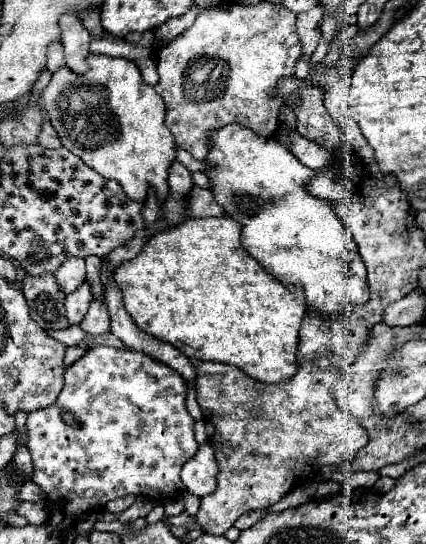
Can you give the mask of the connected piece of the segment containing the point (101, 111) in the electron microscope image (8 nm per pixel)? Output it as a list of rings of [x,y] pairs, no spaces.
[[[90,54],[86,62],[90,64],[90,72],[86,72],[84,76],[74,74],[70,68],[62,68],[52,74],[50,84],[42,90],[42,108],[56,128],[62,146],[76,154],[86,166],[90,166],[106,180],[116,180],[130,200],[144,202],[148,198],[148,188],[152,188],[158,202],[162,204],[170,194],[168,172],[176,160],[174,136],[164,126],[164,100],[152,86],[144,84],[136,64],[126,58]]]

